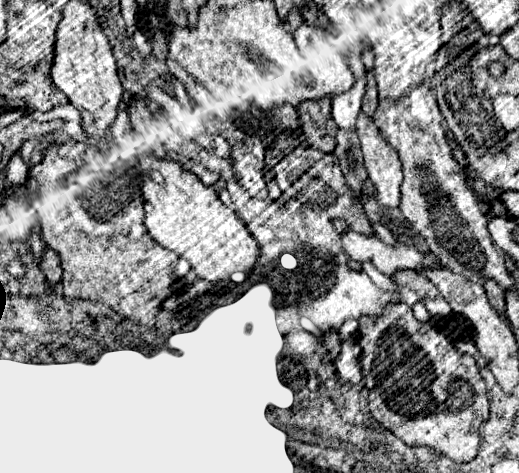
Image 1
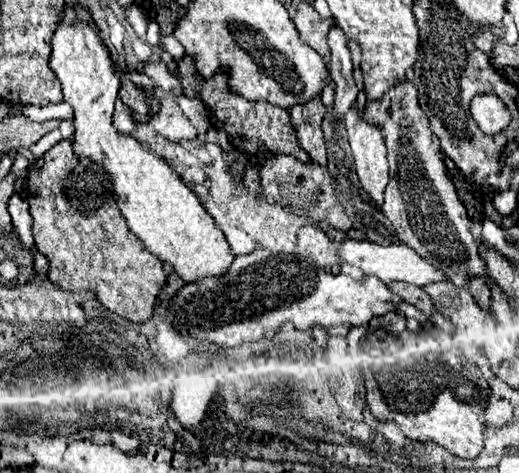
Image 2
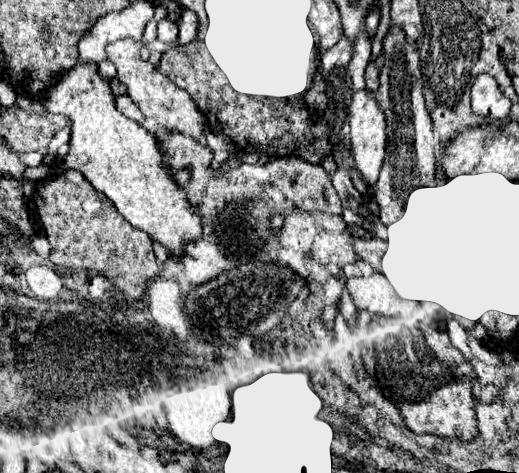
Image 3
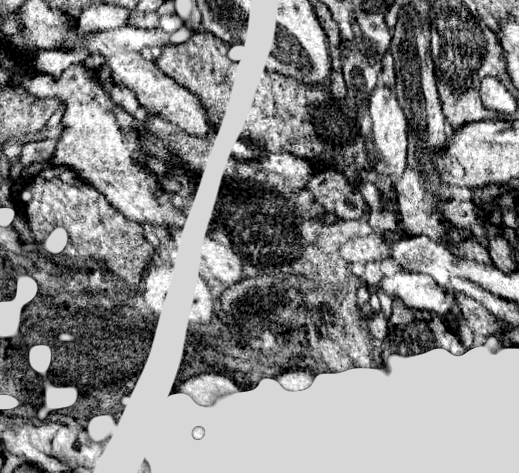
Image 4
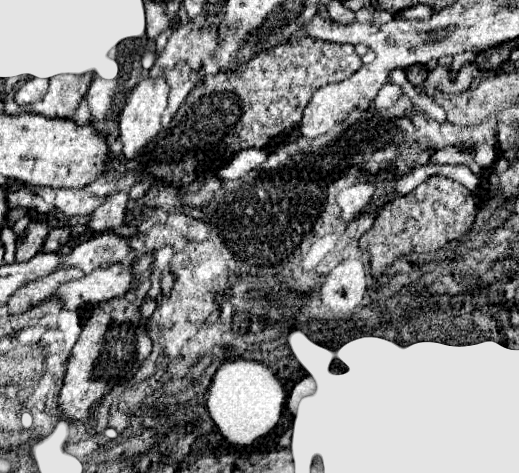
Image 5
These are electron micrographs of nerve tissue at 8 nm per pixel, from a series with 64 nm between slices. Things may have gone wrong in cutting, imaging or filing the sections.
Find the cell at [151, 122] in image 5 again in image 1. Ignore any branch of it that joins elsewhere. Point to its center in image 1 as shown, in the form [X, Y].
[383, 166]

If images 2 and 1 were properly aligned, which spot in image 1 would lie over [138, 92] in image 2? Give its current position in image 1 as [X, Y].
[141, 100]

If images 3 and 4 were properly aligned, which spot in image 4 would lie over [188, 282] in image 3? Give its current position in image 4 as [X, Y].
[210, 282]

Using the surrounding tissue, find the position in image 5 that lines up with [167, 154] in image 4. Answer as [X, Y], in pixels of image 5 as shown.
[344, 156]

